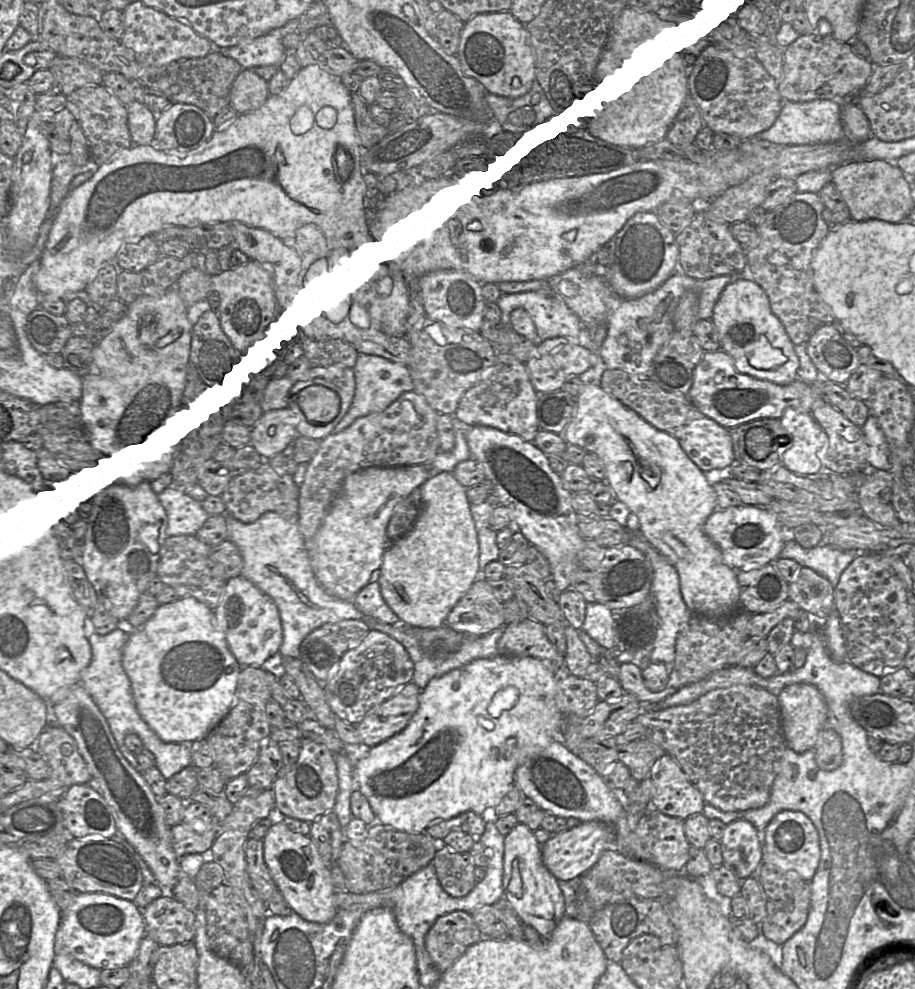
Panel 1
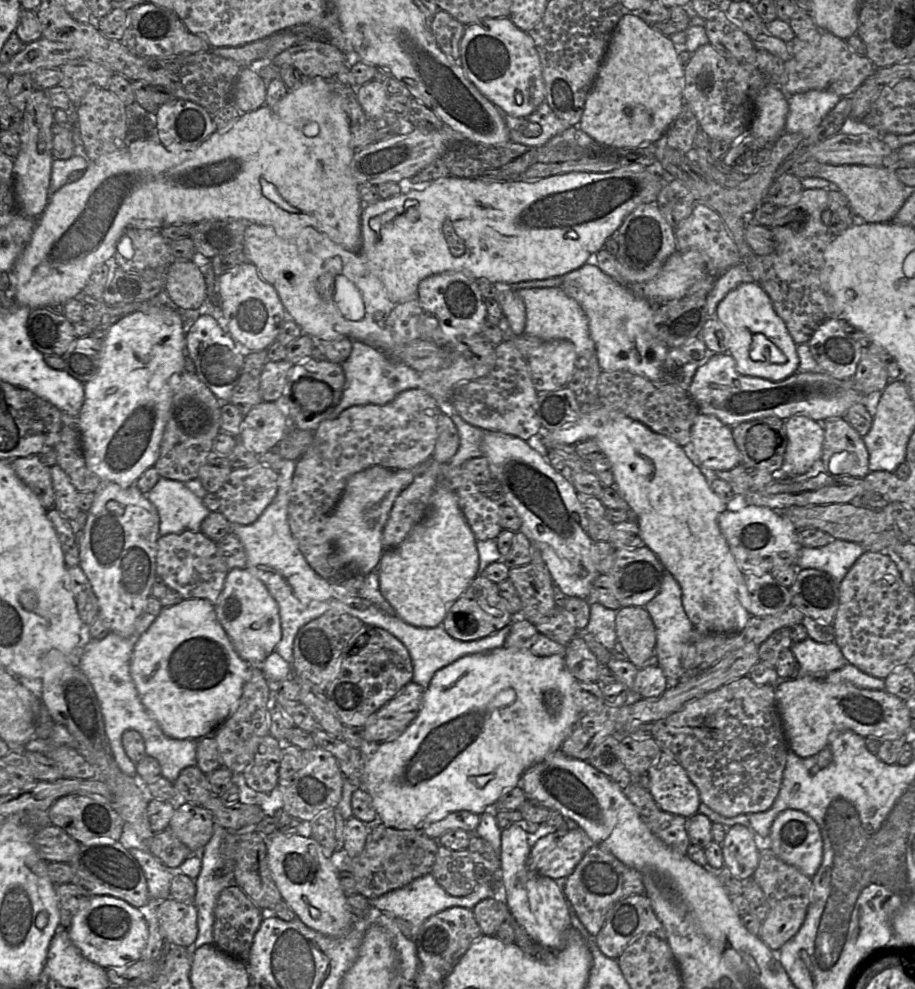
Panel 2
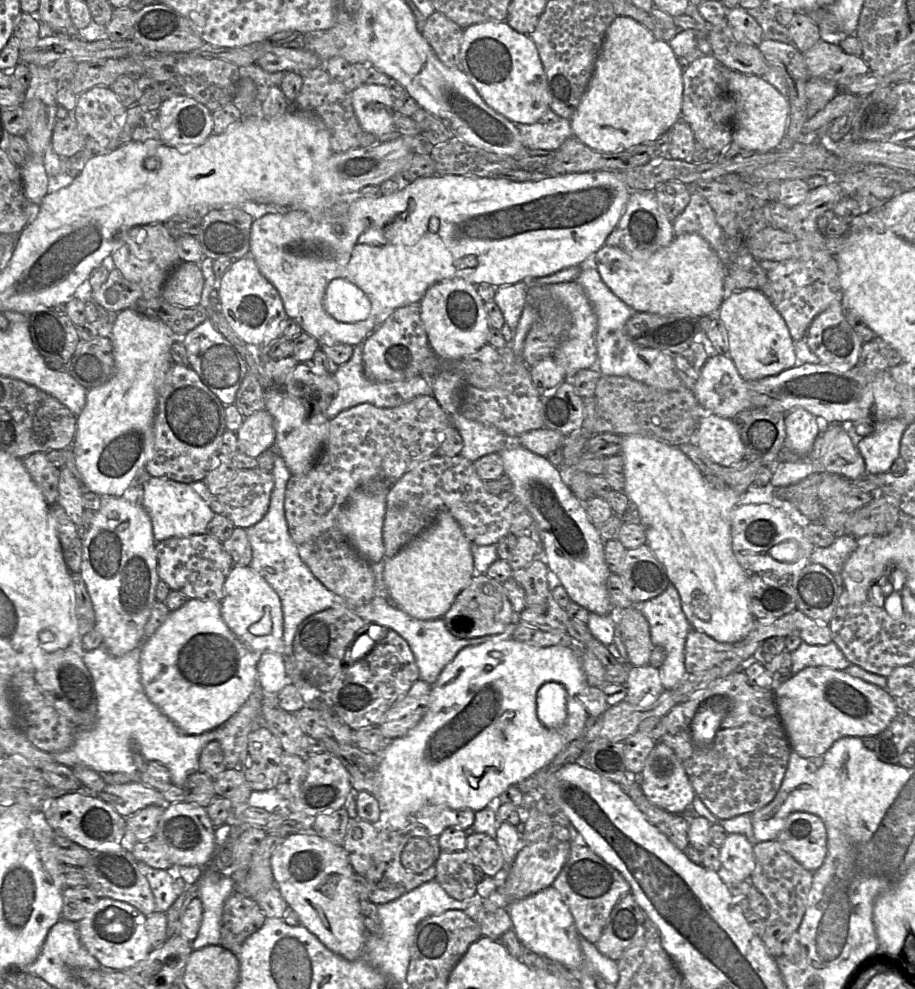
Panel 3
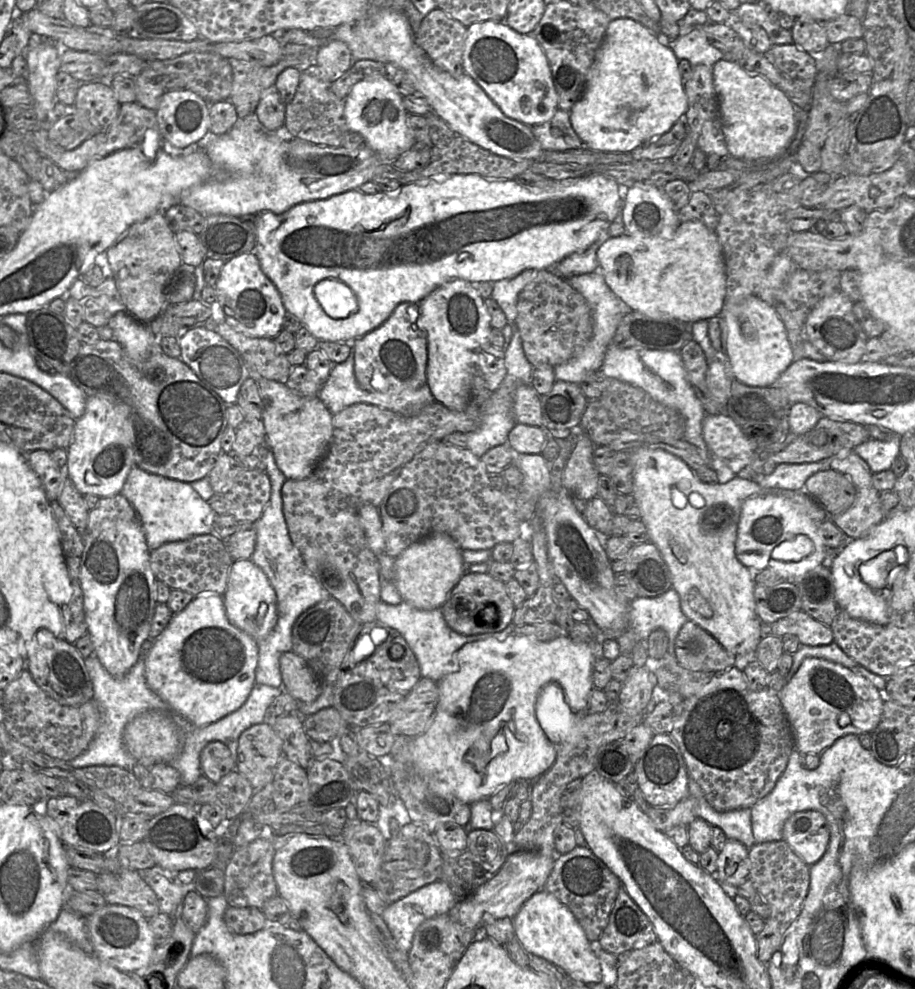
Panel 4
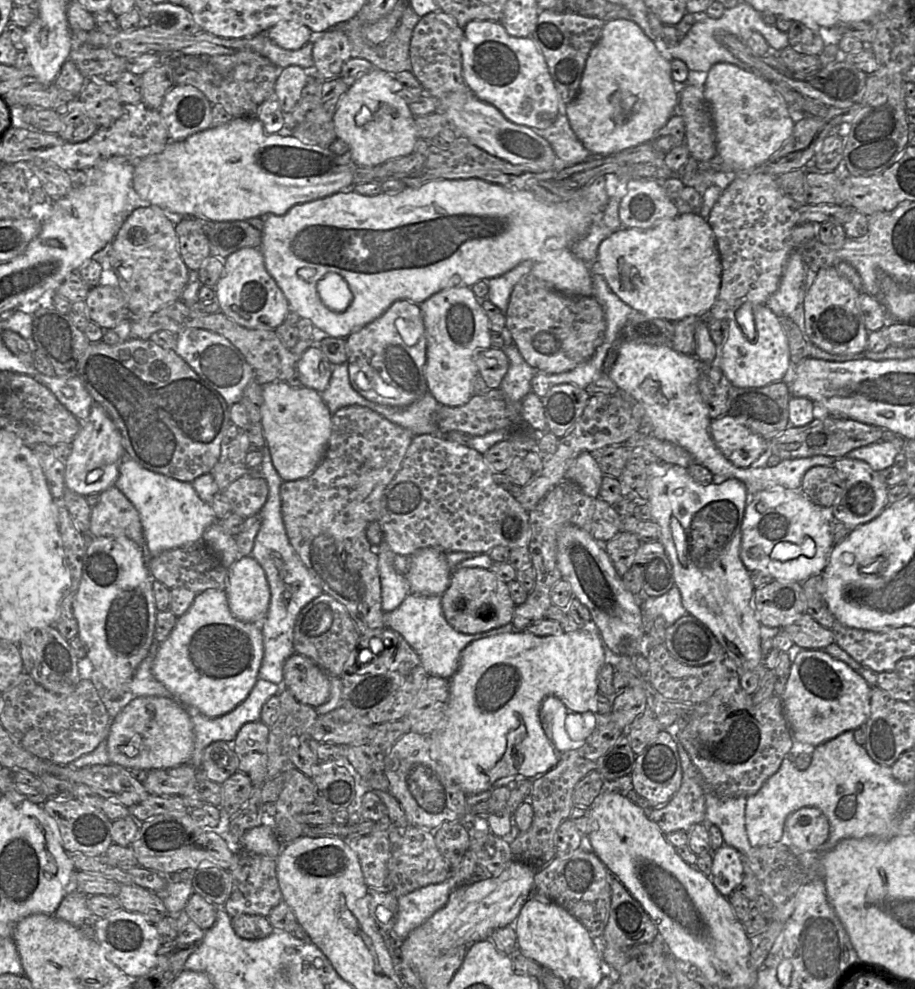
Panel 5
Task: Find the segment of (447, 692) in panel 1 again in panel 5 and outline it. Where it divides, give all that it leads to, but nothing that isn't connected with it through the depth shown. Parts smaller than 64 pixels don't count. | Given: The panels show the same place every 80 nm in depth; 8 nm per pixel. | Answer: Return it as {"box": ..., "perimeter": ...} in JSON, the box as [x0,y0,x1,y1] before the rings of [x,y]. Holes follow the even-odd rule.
{"box":[430,630,617,795],"perimeter":[[[578,630],[574,632],[564,632],[561,635],[551,635],[539,637],[528,631],[515,631],[488,638],[480,639],[470,643],[461,652],[459,668],[457,672],[449,679],[449,701],[445,716],[445,726],[442,729],[430,734],[430,754],[431,757],[438,761],[447,771],[453,781],[459,785],[466,795],[478,794],[484,791],[493,790],[502,786],[513,786],[520,778],[535,779],[552,768],[554,768],[561,759],[561,753],[555,748],[547,737],[540,718],[540,710],[545,698],[556,696],[567,707],[569,712],[573,713],[598,713],[597,694],[598,674],[601,667],[610,662],[613,664],[617,655],[610,649],[606,648],[603,640],[597,630]]]}

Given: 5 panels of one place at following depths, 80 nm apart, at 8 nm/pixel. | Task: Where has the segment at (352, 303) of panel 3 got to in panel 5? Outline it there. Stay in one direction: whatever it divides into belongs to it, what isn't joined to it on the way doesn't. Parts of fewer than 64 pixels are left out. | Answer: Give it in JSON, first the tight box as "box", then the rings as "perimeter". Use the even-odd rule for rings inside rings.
{"box":[317,272,353,312],"perimeter":[[[333,272],[327,273],[318,281],[317,292],[323,304],[335,312],[345,311],[353,299],[347,282]]]}

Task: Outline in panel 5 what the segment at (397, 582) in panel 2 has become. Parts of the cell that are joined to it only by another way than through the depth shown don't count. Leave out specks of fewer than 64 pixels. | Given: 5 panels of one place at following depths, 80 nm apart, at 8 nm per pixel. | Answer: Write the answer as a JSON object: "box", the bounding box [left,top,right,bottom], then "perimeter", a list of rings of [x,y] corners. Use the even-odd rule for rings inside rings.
{"box":[406,547,452,596],"perimeter":[[[433,547],[418,550],[411,556],[406,574],[411,593],[442,596],[450,585],[452,570],[447,553]]]}

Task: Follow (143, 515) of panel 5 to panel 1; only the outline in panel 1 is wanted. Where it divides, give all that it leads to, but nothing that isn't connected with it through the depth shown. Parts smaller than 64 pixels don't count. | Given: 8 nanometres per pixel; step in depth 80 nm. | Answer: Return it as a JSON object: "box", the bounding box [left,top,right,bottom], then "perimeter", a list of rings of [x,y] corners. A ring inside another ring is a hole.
{"box":[156,481,208,535],"perimeter":[[[175,481],[156,493],[167,519],[166,535],[196,534],[208,513]]]}

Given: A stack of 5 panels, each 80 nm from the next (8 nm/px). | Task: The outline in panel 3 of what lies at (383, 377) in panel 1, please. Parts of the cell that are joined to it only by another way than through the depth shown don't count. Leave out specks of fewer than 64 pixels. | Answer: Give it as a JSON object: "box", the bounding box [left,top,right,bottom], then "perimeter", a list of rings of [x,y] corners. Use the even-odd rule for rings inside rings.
{"box":[326,343,433,419],"perimeter":[[[362,343],[352,346],[351,357],[345,363],[338,366],[334,377],[338,385],[338,391],[326,410],[326,415],[329,419],[358,404],[369,403],[380,408],[392,408],[420,395],[433,396],[432,379],[425,379],[422,376],[416,376],[408,381],[399,382],[374,382],[368,379],[363,367]]]}

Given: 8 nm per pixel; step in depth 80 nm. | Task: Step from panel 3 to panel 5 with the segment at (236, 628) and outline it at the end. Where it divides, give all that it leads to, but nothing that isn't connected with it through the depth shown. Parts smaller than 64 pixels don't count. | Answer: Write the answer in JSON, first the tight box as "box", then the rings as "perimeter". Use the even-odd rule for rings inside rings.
{"box":[226,555,271,624],"perimeter":[[[252,555],[241,556],[228,569],[226,594],[234,617],[244,622],[261,624],[269,608],[271,593],[265,571]]]}

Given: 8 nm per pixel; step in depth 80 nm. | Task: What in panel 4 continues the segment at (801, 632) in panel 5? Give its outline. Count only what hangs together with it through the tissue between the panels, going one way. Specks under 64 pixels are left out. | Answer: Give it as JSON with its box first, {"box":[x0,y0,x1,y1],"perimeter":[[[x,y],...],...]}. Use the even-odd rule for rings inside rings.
{"box":[762,610,834,646],"perimeter":[[[802,610],[762,628],[762,637],[764,635],[782,637],[786,634],[795,635],[801,645],[823,646],[834,642],[831,628]]]}

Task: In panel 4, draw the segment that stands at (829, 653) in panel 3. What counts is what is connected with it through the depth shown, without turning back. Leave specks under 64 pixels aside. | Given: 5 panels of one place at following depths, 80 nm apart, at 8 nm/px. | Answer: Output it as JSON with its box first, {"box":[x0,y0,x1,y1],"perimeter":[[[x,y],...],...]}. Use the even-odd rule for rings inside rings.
{"box":[785,642,858,684],"perimeter":[[[835,642],[823,646],[801,645],[798,651],[792,654],[792,667],[785,677],[786,684],[792,679],[806,658],[825,659],[841,664],[849,669],[853,669],[858,665],[858,663],[850,658]]]}

